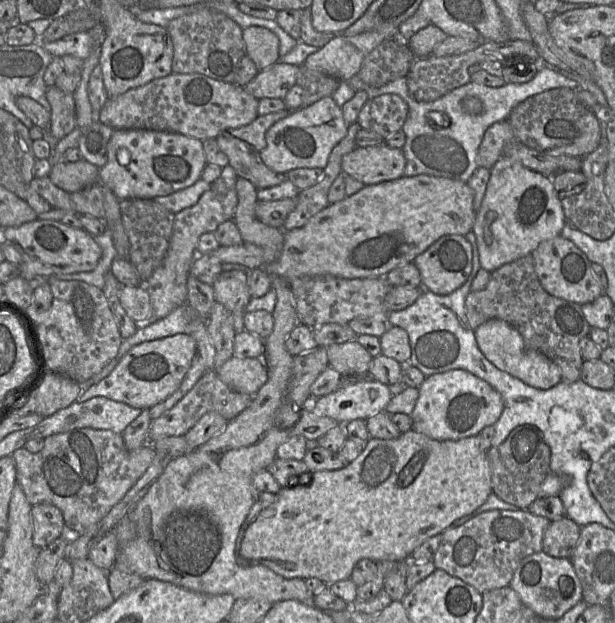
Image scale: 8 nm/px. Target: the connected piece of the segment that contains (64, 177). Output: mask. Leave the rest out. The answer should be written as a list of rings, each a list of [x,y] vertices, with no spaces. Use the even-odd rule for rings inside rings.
[[[84,159],[59,161],[52,165],[48,177],[60,189],[73,193],[99,182],[99,168]]]

